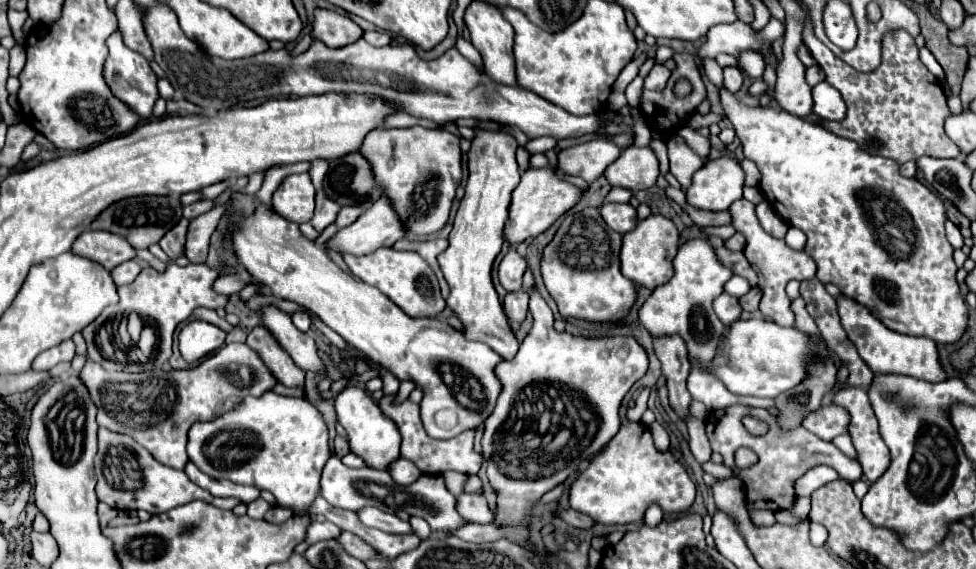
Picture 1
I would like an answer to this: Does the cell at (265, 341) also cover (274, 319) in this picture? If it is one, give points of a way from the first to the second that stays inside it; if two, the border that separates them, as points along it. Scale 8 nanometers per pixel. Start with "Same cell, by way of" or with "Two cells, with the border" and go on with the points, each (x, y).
Two cells, with the border (261, 324), (274, 334), (274, 337), (282, 344), (282, 347), (290, 354), (292, 361), (305, 372)

